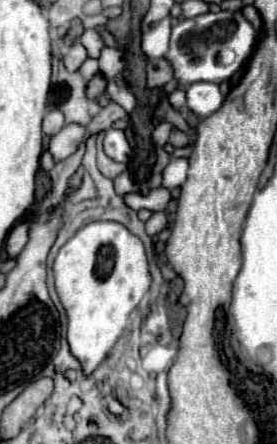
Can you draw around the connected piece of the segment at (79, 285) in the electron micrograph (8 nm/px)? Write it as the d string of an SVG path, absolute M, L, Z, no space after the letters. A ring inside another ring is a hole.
M99 221L79 229L57 253L55 289L67 311L67 341L71 353L81 361L85 375L93 373L105 359L127 325L129 313L149 291L151 273L145 247L121 223Z

